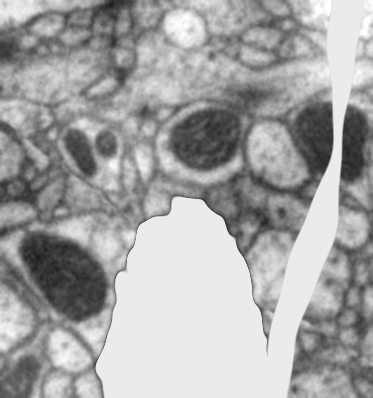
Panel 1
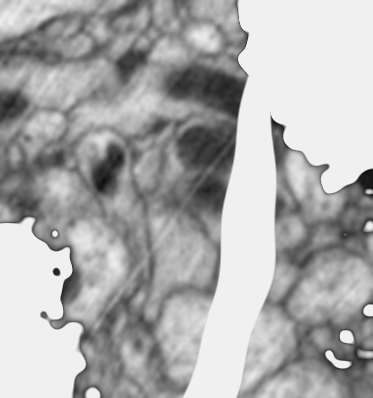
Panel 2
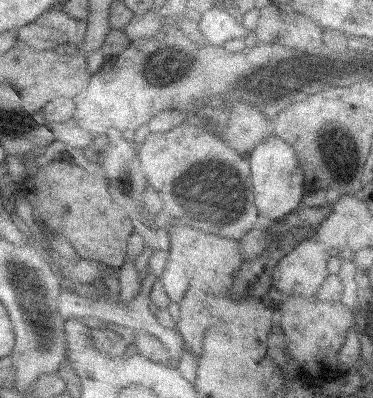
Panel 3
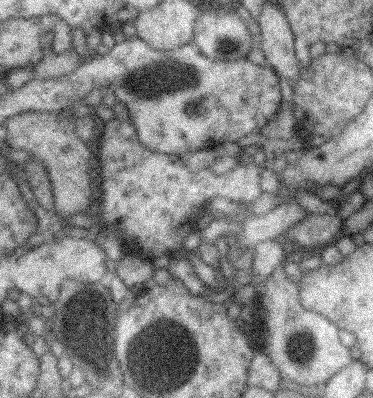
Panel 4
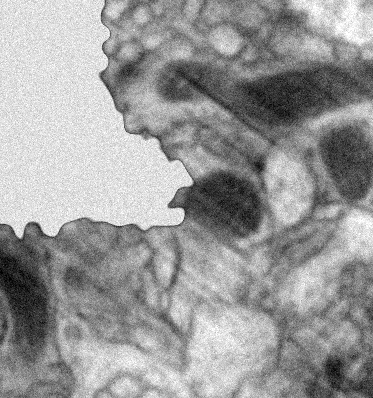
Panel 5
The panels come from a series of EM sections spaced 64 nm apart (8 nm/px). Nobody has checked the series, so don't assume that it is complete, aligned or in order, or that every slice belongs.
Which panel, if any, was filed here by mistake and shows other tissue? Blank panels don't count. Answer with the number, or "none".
4

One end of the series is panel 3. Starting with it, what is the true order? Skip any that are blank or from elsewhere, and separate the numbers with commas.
3, 5, 2, 1

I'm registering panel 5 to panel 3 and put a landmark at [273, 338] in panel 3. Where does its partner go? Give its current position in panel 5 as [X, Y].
[284, 351]

